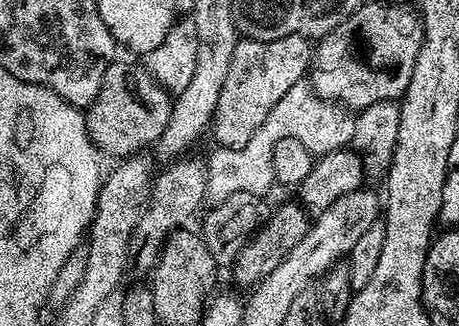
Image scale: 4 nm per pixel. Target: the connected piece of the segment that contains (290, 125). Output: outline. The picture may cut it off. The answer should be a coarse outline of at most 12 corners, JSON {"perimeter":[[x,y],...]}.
{"perimeter":[[308,81],[271,108],[243,148],[204,159],[213,204],[275,186],[271,156],[284,138],[315,156],[344,150],[354,115]]}

